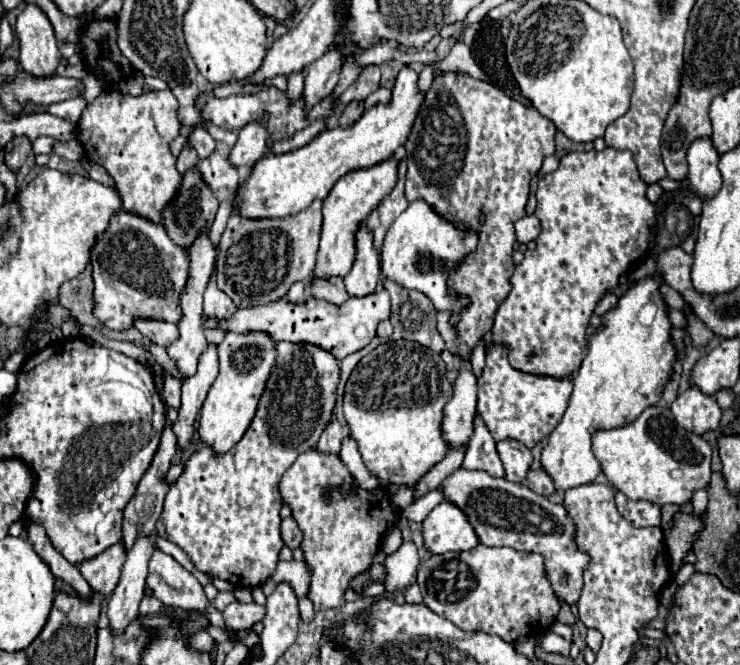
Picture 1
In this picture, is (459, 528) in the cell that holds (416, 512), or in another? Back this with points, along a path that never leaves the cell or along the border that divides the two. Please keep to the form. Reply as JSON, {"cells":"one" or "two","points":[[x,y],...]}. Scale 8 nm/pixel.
{"cells":"two","points":[[423,522],[432,512],[432,509],[445,500]]}

